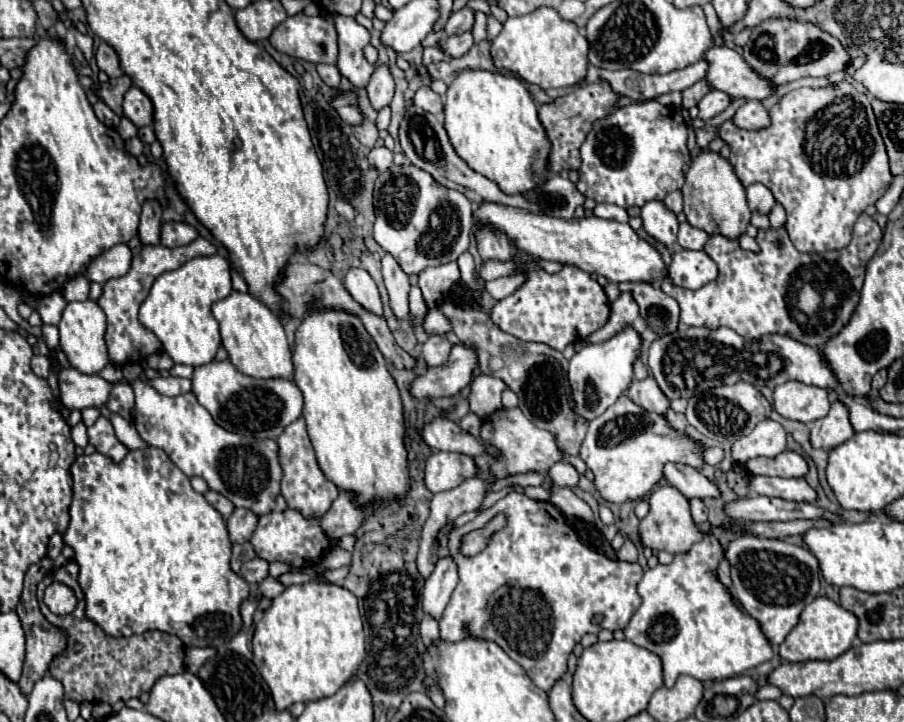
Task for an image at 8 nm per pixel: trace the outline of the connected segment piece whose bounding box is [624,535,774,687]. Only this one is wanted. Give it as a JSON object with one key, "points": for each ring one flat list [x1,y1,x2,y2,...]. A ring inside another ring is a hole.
{"points":[[706,535,702,541,694,543,690,551,674,555,674,561,668,565,656,565,648,569,638,583,638,593,642,597,640,609,628,621,624,635,628,641,656,653,662,659,664,685,674,685,678,675,690,675,698,681,720,681,728,677,736,677,764,661,770,661,774,655,772,643,766,639,760,623,744,613,732,599,732,593,718,581,716,569,724,557,720,543,714,535]]}

